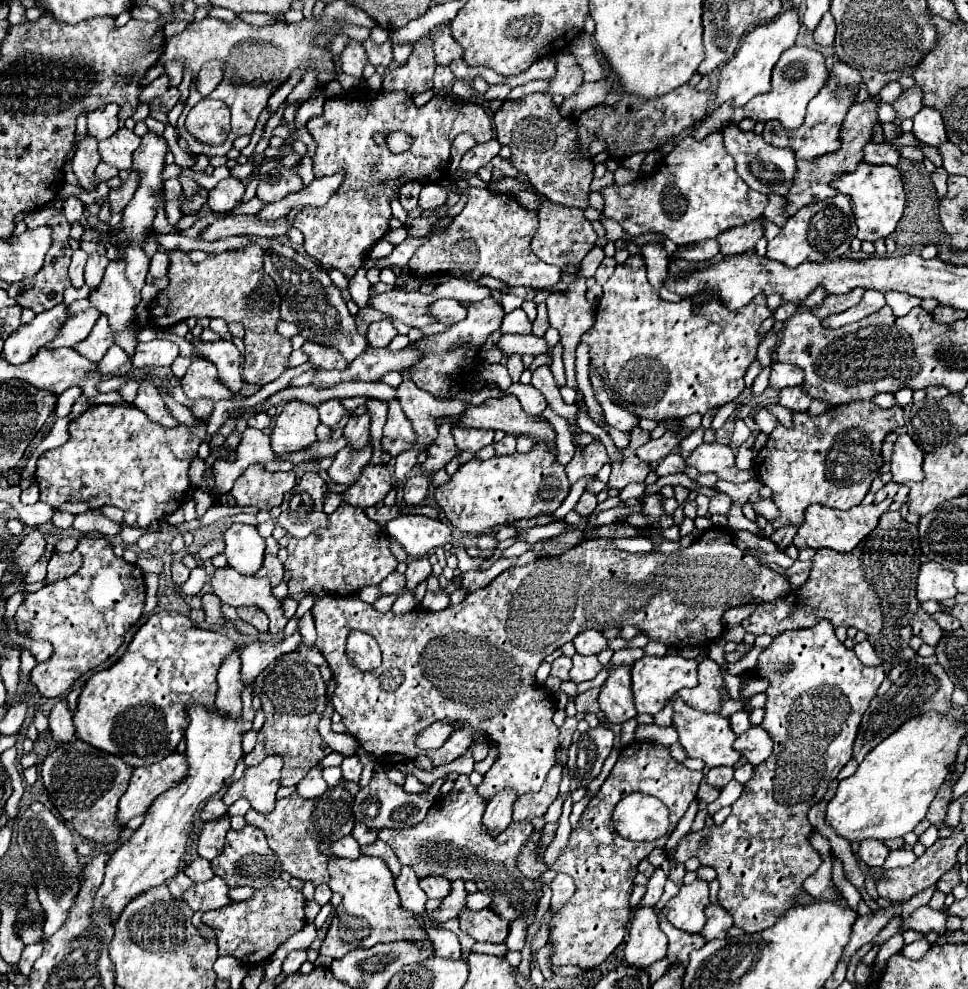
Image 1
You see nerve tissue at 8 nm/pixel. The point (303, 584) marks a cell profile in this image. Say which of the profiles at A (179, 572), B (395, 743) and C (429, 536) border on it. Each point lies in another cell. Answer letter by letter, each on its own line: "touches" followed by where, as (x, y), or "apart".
A: apart
B: touches (339, 595)
C: touches (386, 530)

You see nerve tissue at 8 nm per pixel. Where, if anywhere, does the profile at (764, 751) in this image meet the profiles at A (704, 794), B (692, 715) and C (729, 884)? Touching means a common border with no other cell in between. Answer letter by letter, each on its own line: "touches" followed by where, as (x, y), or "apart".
A: apart
B: touches (736, 748)
C: touches (772, 746)

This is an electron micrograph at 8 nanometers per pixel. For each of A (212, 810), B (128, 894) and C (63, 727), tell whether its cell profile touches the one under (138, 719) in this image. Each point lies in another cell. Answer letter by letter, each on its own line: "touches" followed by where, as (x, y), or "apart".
A: apart
B: touches (188, 715)
C: touches (73, 725)

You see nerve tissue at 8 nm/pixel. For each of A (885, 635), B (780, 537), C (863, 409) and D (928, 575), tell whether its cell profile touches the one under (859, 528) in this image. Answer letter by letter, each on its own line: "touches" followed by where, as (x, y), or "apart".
A: touches (856, 546)
B: touches (795, 534)
C: touches (825, 506)
D: apart

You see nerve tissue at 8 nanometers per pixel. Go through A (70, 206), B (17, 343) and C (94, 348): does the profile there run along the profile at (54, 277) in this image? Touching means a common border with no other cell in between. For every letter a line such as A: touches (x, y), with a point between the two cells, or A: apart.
A: touches (67, 218)
B: touches (49, 308)
C: apart

